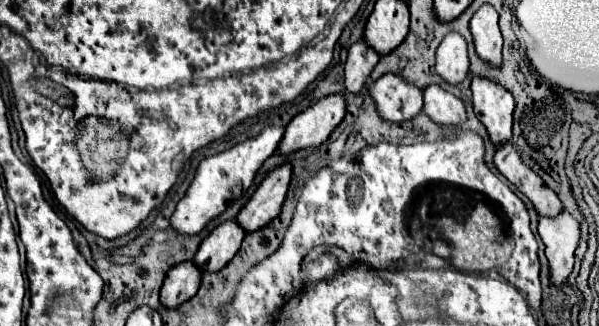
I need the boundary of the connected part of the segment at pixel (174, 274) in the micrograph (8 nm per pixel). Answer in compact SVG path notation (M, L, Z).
M185 261L181 265L175 265L161 287L161 305L167 309L177 309L181 303L189 301L197 293L199 285L201 271L197 271L195 263Z

